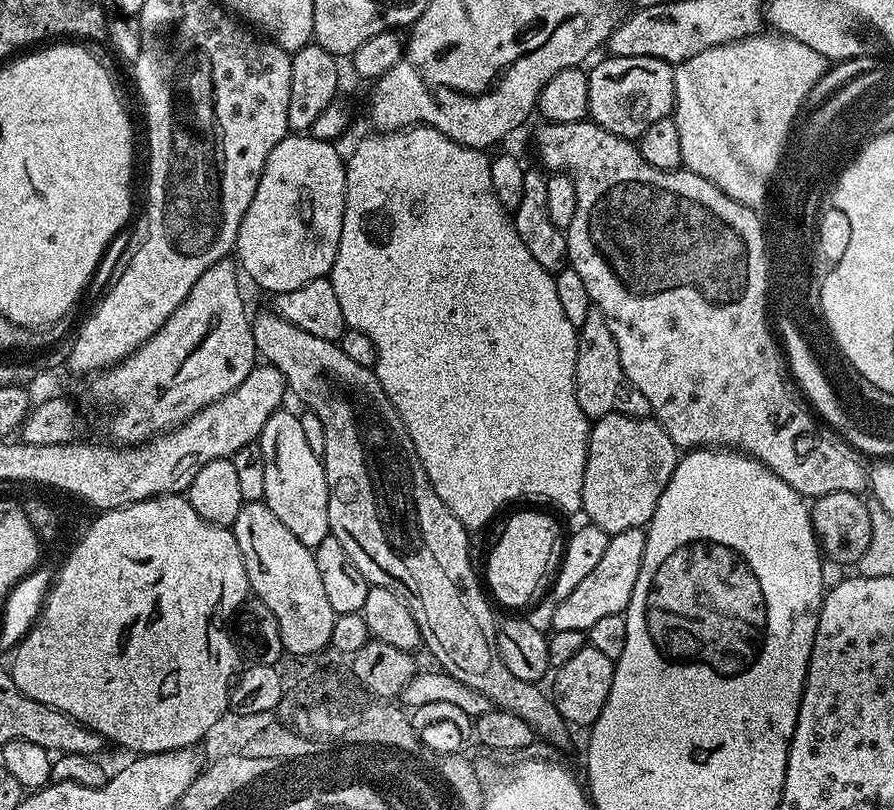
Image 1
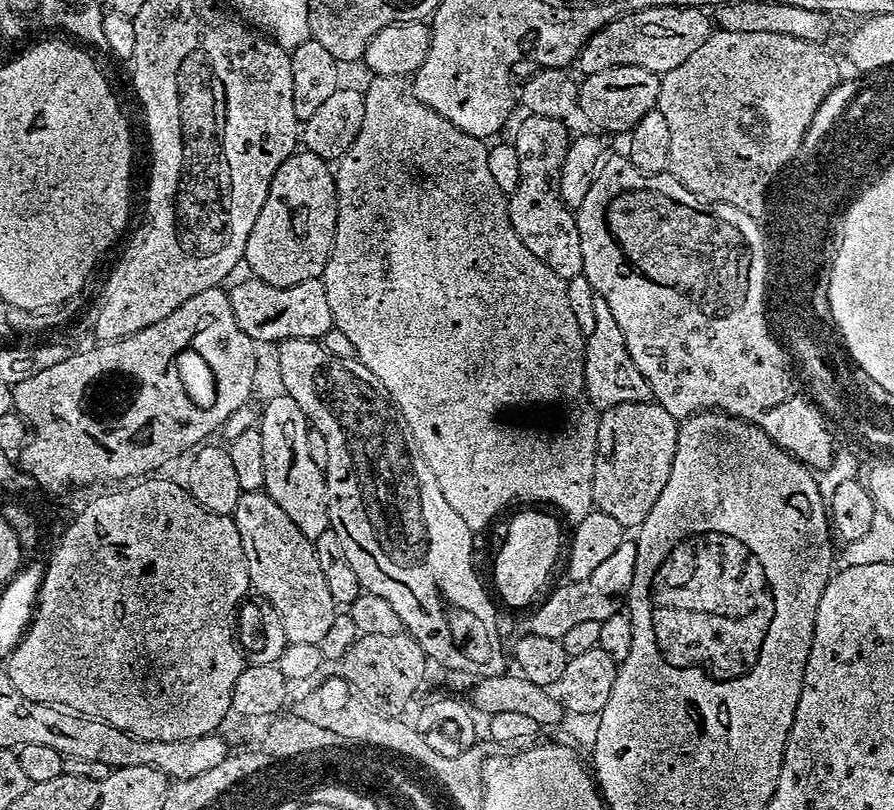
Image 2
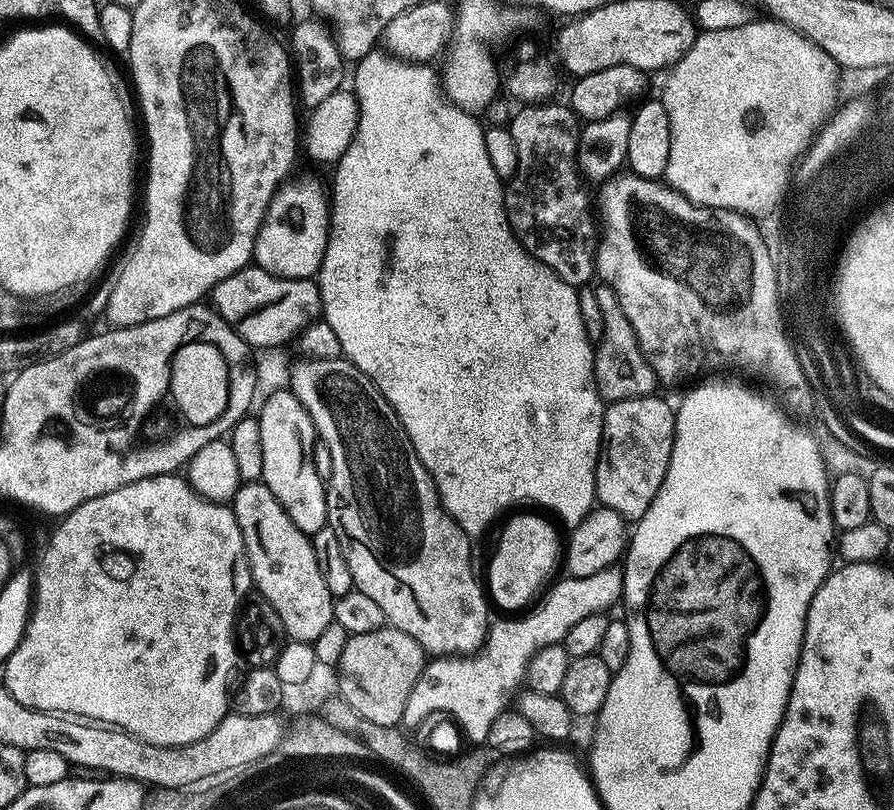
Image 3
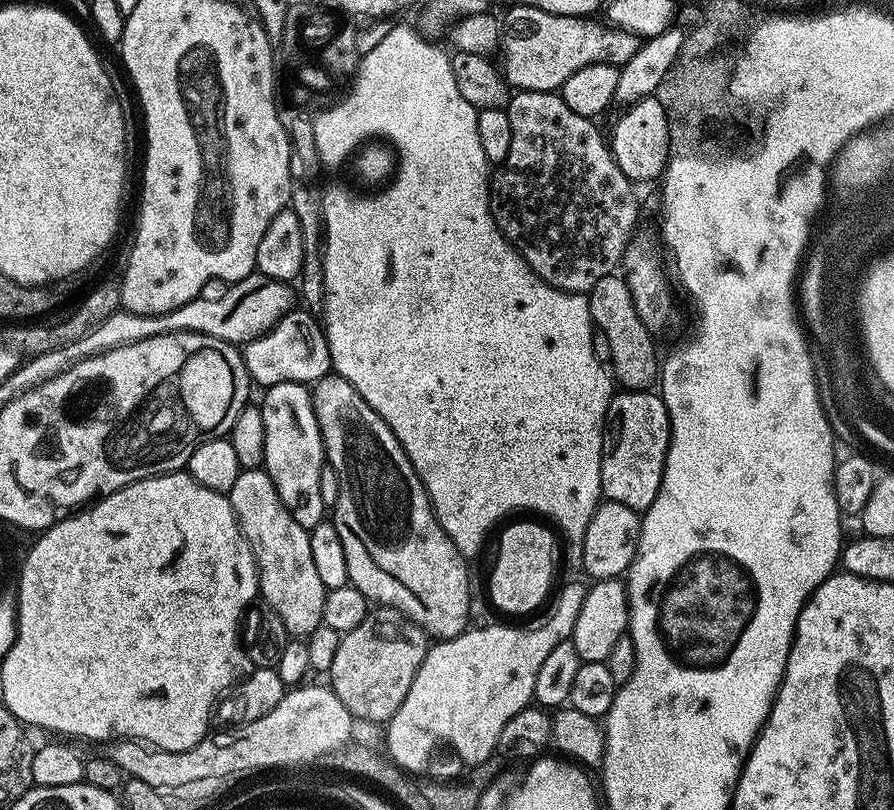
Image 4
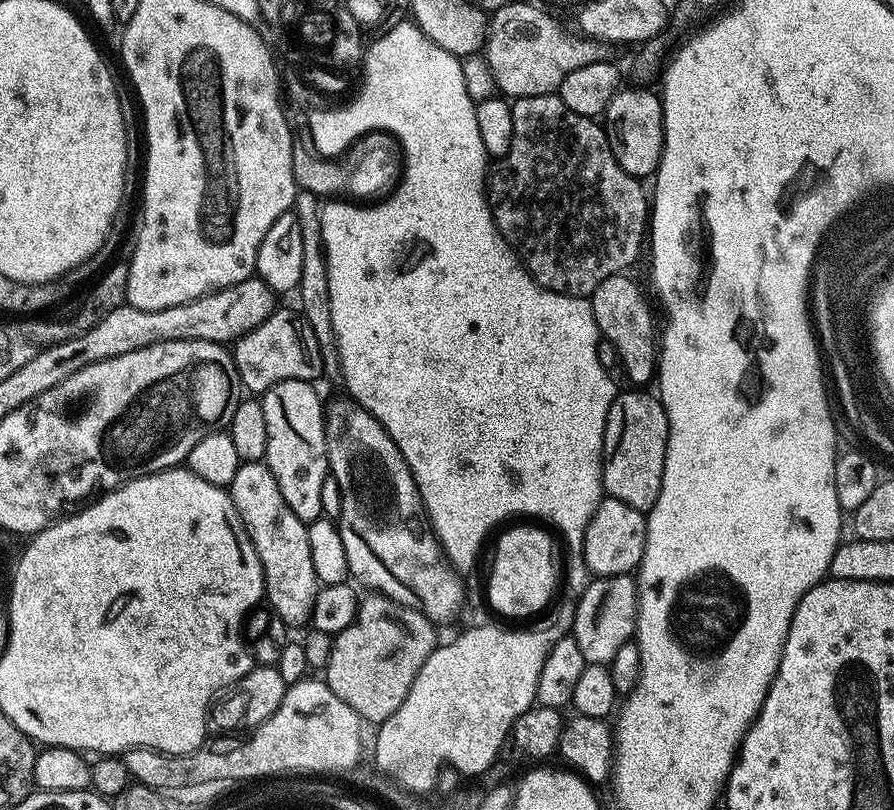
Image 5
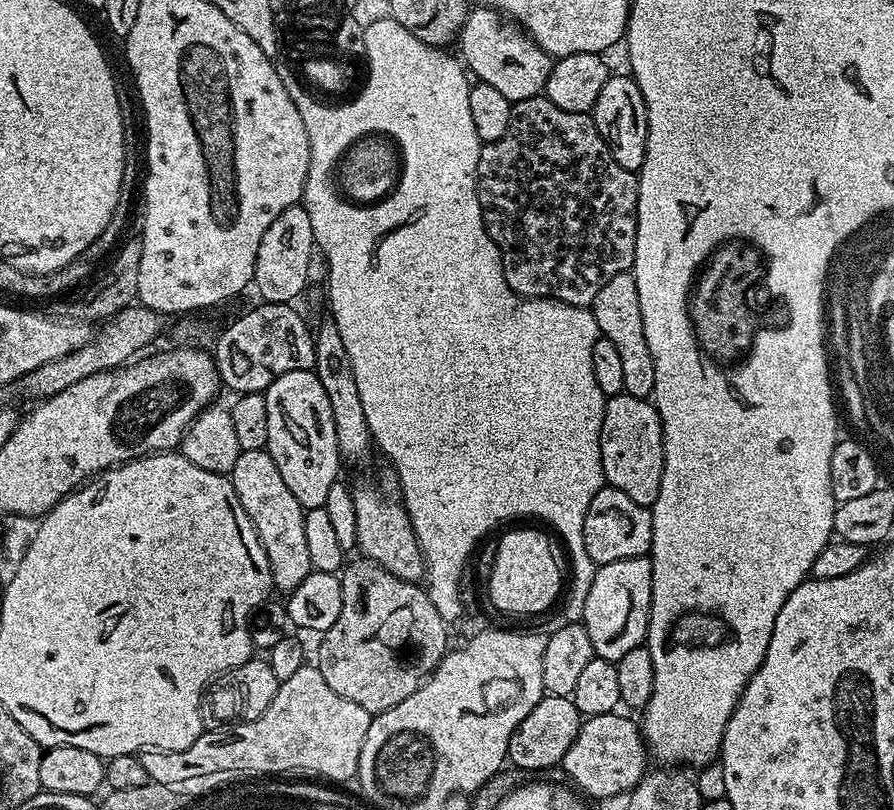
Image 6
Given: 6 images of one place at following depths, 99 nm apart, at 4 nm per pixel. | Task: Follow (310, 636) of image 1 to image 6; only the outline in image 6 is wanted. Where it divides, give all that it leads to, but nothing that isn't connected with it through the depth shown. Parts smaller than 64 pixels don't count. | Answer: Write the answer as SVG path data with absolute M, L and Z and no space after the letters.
M265 449L240 451L238 462L234 462L232 467L230 479L238 494L238 502L242 502L242 510L246 510L262 542L262 550L266 550L273 589L281 594L293 592L312 573L304 529L306 509L300 505L298 498L294 498L294 494L290 494L278 466L274 466L274 458L270 458Z

